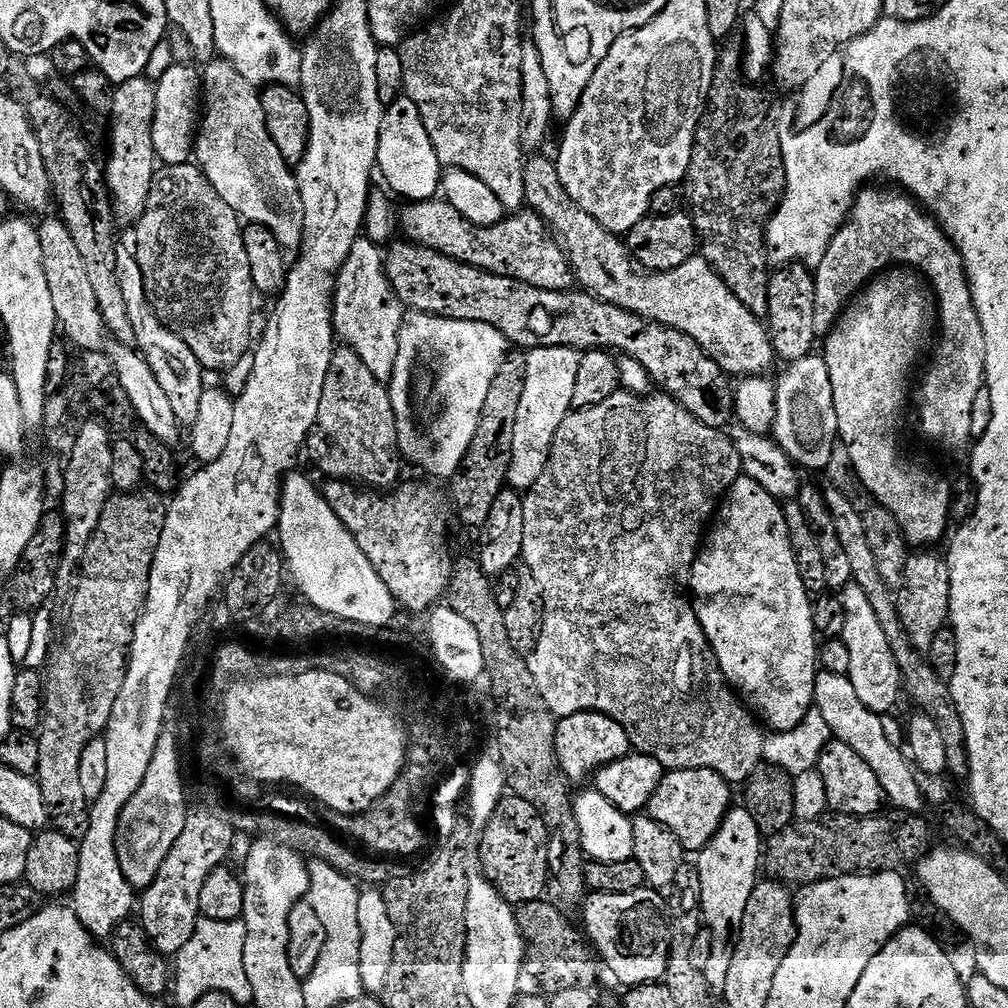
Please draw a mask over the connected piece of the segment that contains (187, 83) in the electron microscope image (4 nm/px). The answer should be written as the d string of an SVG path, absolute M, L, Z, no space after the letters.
M175 64L162 75L160 80L155 81L156 86L156 113L152 119L152 141L156 151L157 161L161 165L187 164L194 152L194 125L197 123L197 113L202 108L202 76L195 67L189 64Z

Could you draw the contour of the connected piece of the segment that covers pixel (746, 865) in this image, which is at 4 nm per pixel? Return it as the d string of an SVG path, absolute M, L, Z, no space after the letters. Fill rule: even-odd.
M733 806L728 809L722 826L698 854L698 860L702 924L712 938L710 962L706 962L704 973L713 992L722 994L726 990L726 978L730 975L737 937L742 930L742 918L746 918L746 902L750 902L750 894L754 894L761 875L759 872L762 872L762 837L758 822L754 822L747 808Z

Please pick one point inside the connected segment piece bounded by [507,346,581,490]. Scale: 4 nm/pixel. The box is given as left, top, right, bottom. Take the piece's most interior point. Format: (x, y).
(551, 372)

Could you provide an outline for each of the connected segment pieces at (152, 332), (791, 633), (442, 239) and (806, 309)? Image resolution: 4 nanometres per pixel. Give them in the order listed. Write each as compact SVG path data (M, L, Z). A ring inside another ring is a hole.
M117 247L118 283L122 286L122 298L126 298L126 311L130 313L130 322L134 325L135 347L144 361L154 370L154 378L158 378L158 386L170 398L170 407L181 426L192 426L198 419L201 409L202 394L206 387L206 369L194 358L194 350L167 328L158 318L158 314L150 306L146 294L146 282L142 278L142 266L138 266L135 251L131 247Z
M741 474L733 484L728 487L724 493L715 513L714 519L711 521L710 527L707 529L706 535L702 541L702 547L696 553L696 561L692 563L692 583L690 591L694 601L696 617L702 626L702 630L706 634L706 638L710 642L710 646L714 650L714 654L720 663L720 669L724 675L725 681L741 697L747 698L747 707L771 731L785 732L786 730L794 730L794 726L798 726L798 722L802 722L802 718L806 718L806 714L813 708L816 698L816 677L818 675L818 637L816 635L816 627L814 626L814 618L812 617L813 597L806 590L806 586L802 582L802 574L798 570L798 562L796 555L792 549L790 542L790 534L786 526L786 518L784 517L784 509L781 501L772 497L770 493L762 488L754 480L745 474Z
M443 198L418 200L405 203L403 206L405 208L399 209L398 212L398 224L402 232L408 235L405 237L411 243L440 252L443 256L449 256L463 264L480 268L483 272L509 276L518 282L526 282L530 286L542 290L566 292L573 287L574 273L572 265L569 264L568 257L564 255L564 249L561 248L560 241L552 235L548 225L531 210L521 211L511 218L499 220L498 223L490 226L478 226L470 223L462 214L458 214L458 210L454 210L454 206Z
M785 264L777 267L768 277L768 314L766 327L772 338L772 348L777 357L785 365L798 362L802 358L813 355L815 344L818 344L816 327L814 326L814 298L816 297L816 278L811 267L802 264Z

